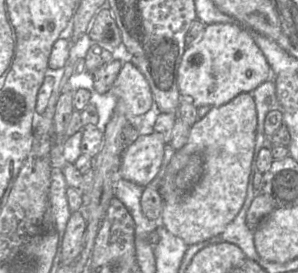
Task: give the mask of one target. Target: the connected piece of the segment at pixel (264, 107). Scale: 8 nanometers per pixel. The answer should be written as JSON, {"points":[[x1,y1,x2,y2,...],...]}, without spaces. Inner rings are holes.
{"points":[[273,79,263,82,250,93,254,99,257,112,257,131,254,148,254,156,257,159,259,151,265,147,268,137,264,134,264,120,268,112,279,110,279,103,276,98,276,89]]}

